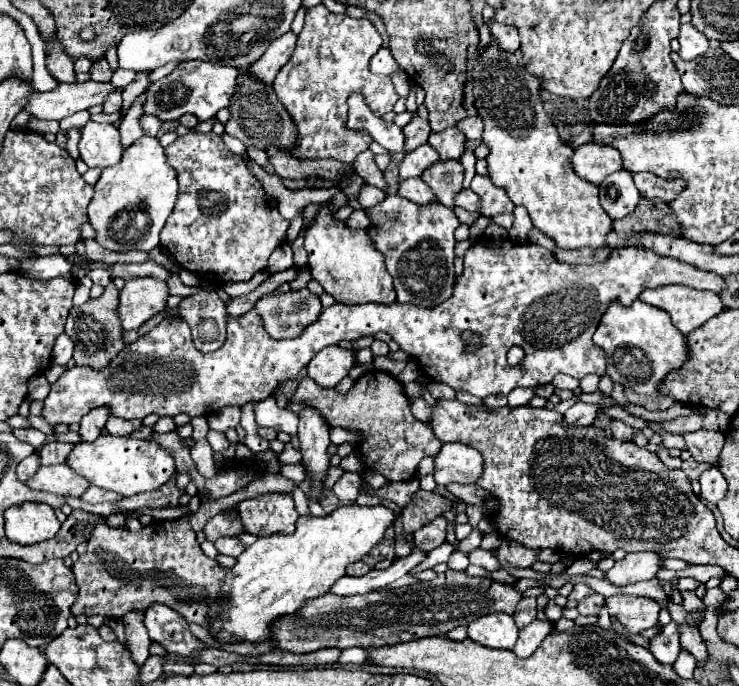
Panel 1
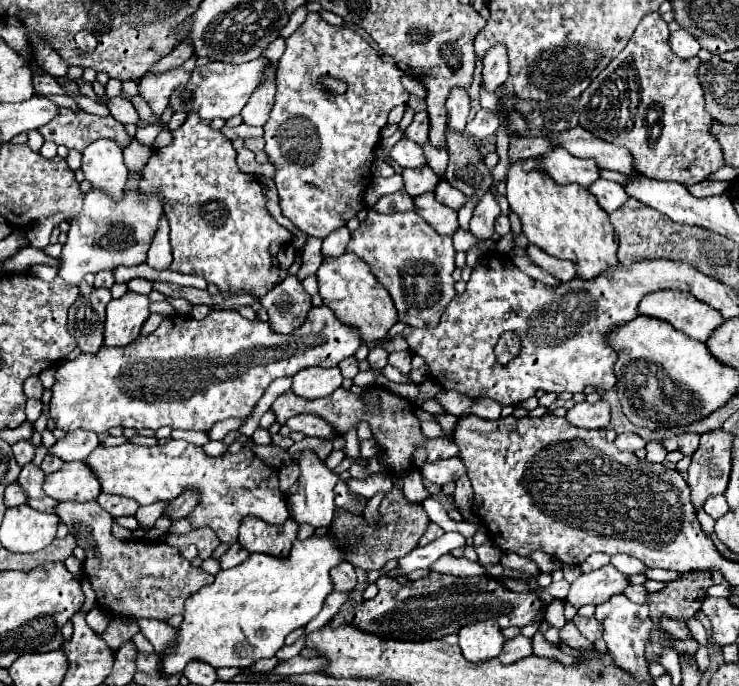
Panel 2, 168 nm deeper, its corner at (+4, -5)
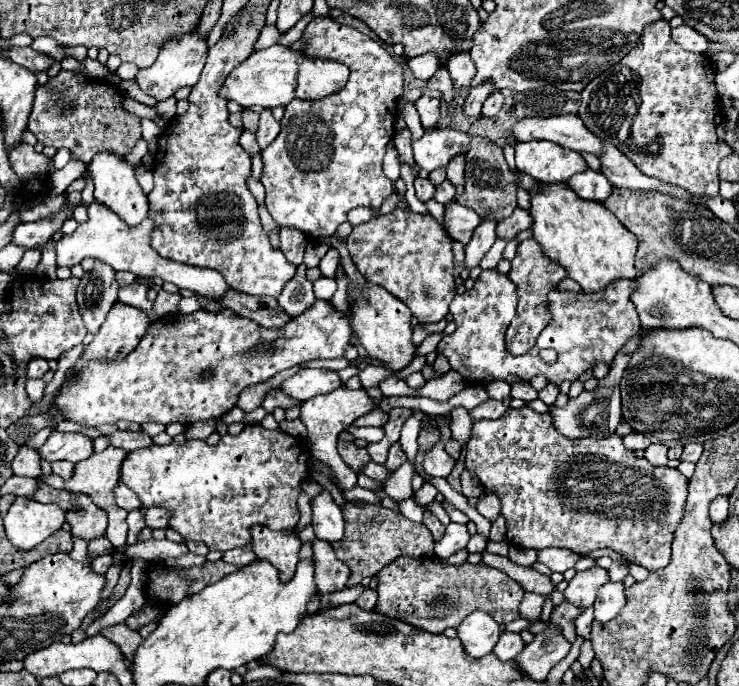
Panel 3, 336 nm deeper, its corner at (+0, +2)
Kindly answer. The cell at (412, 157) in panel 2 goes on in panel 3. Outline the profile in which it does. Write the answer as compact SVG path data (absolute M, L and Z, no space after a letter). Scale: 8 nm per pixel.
M432 129L412 141L412 151L420 169L434 171L438 167L446 167L454 155L468 151L468 133L454 129Z

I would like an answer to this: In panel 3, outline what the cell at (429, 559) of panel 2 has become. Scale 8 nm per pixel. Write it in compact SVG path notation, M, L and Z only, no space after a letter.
M450 523L446 527L446 533L442 537L442 541L434 543L434 555L444 559L450 557L452 553L456 553L458 549L464 549L466 543L470 539L470 533L466 529L466 525L458 525L458 523Z

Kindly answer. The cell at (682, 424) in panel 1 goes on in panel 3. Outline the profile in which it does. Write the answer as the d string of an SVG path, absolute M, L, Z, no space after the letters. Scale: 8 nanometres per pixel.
M688 443L686 447L684 447L684 453L682 453L682 461L692 461L692 463L696 463L698 459L700 459L700 455L702 455L702 443Z

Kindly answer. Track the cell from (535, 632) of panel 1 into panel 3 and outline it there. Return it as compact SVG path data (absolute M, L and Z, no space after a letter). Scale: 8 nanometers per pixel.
M502 631L500 641L494 647L494 653L500 661L510 661L514 659L520 651L524 649L524 641L520 637L520 633L510 633L510 631Z

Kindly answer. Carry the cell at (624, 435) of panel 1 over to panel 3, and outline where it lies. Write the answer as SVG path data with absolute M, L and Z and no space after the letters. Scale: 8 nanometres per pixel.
M632 431L632 433L628 433L628 435L624 437L624 445L626 445L628 449L632 449L632 451L638 451L638 449L646 449L646 447L650 445L650 439L648 439L644 433Z

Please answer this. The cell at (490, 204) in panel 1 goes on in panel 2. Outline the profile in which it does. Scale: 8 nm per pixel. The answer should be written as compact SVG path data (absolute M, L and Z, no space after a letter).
M488 192L474 208L474 214L470 220L470 232L480 240L490 240L494 234L494 220L498 216L500 216L500 206L492 196L492 192Z

